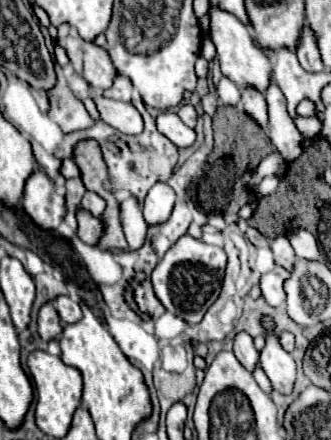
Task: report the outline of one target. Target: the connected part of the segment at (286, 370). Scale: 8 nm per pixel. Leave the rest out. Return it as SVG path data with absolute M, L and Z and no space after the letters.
M261 316L261 326L265 328L265 348L261 350L261 366L273 388L281 394L289 394L295 382L295 360L279 344L273 318Z

